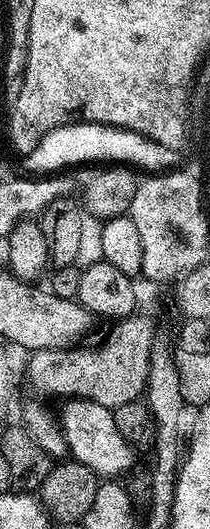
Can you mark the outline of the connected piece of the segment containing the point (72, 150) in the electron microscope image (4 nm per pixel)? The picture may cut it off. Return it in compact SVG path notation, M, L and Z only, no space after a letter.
M76 122L55 128L43 137L34 151L23 158L27 171L32 175L52 175L64 171L66 167L78 163L104 161L102 163L119 163L144 169L146 173L167 172L181 162L181 155L173 149L154 142L148 136L138 132L122 129L112 125Z

